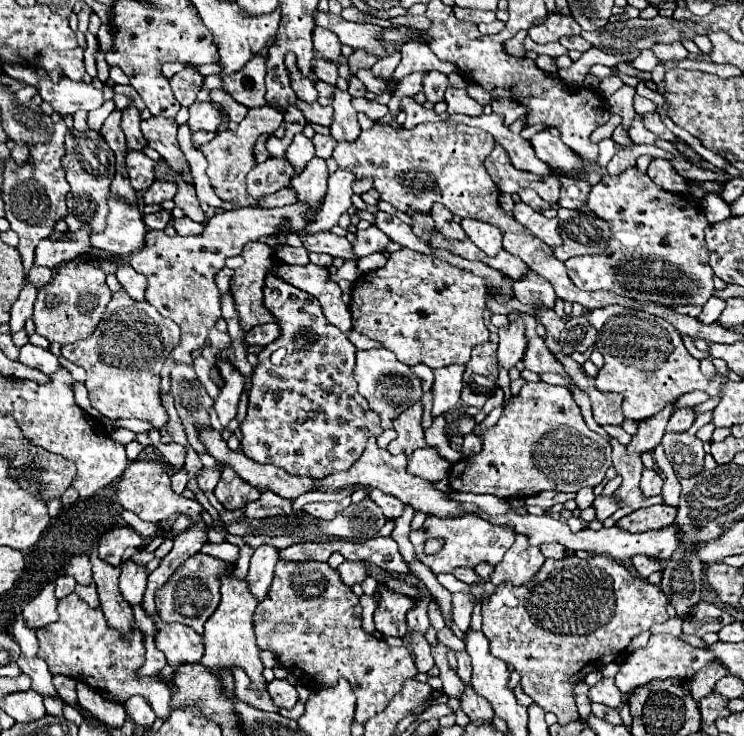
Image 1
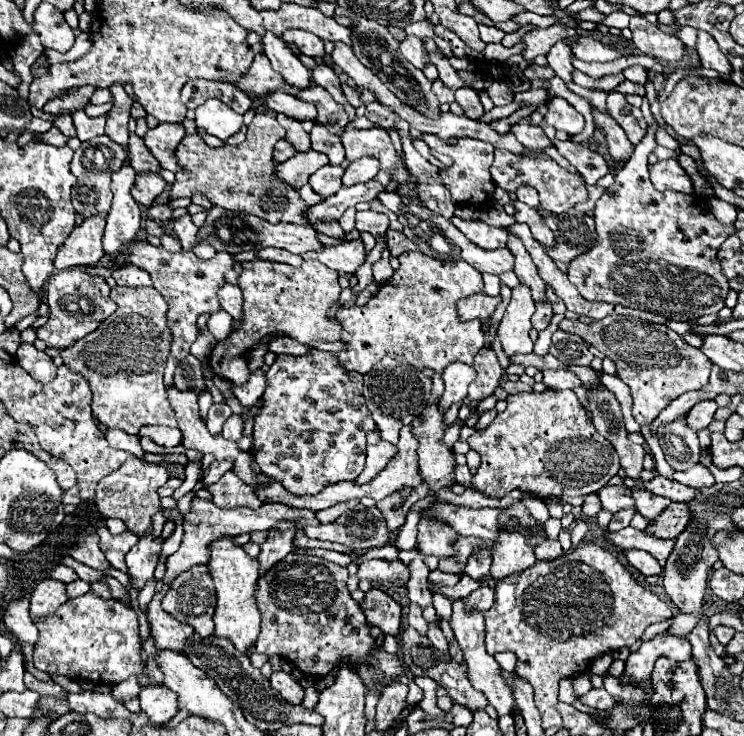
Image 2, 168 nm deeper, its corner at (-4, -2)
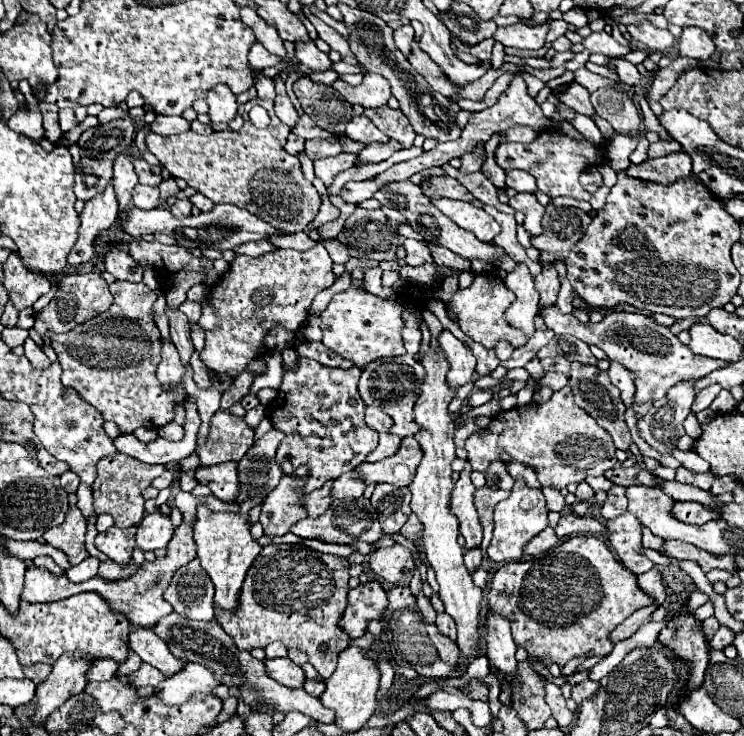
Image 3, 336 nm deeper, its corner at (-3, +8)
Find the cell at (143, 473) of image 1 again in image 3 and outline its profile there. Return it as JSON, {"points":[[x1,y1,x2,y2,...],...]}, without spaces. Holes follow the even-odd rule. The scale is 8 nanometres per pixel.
{"points":[[116,454,116,456,108,456,102,458,98,464,98,478,92,486,94,490,94,512,96,514,112,514,114,524,118,528,128,528,128,526,138,526,140,520,144,518,144,498,142,498,142,490,146,490,150,486,150,482,154,478,158,478,166,468,162,464,146,464,140,462,132,456,126,454]]}

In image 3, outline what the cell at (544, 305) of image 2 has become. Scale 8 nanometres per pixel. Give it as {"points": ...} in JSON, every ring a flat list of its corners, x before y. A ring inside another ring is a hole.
{"points":[[554,266,544,268,534,278,534,284,536,284,536,290,540,294,540,310,544,310,548,306,554,306,556,296,558,296,558,290,560,290,560,280,558,280,558,274,556,274]]}

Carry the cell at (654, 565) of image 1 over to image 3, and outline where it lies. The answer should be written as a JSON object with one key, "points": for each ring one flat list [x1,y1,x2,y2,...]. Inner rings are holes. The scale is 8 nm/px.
{"points":[[624,512,622,516,608,520,606,522,610,530,610,546,616,550,618,558,622,564,634,572,636,576,650,570,654,562,644,556,644,546,642,546,642,524,632,516,630,512]]}

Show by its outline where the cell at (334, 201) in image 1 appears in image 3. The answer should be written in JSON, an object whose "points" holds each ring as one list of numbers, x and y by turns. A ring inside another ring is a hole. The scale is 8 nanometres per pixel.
{"points":[[390,140,388,144,368,144,364,146,358,156,356,156,356,166,364,166,364,164,370,164,370,162,382,162,386,158,390,158,396,150,400,150,400,142,396,140]]}

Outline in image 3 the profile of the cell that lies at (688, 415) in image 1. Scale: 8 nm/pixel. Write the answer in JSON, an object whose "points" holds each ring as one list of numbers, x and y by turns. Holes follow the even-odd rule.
{"points":[[712,384,712,386,704,388,704,390,700,390,700,392,696,394,696,400,694,400,694,404,692,404,692,414,698,414,700,410,708,408,720,390,722,390,722,388,720,388,718,384]]}

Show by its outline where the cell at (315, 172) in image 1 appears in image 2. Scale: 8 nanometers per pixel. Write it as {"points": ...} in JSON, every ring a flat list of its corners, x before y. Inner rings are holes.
{"points":[[327,164,323,168,319,168,311,178,309,178,309,184,311,188,323,196,323,198,329,198,333,196,339,188,341,188,341,176,343,176,343,166,333,166,333,164]]}

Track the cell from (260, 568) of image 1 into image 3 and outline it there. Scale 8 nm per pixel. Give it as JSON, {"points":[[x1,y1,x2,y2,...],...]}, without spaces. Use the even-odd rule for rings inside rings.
{"points":[[298,468,296,476,298,478,282,476,280,484,268,494,262,506,260,522,264,526,264,536,268,538,284,536,286,532,290,532,292,524,308,516,306,510,300,506,300,498,304,494,302,484,308,476,308,468]]}

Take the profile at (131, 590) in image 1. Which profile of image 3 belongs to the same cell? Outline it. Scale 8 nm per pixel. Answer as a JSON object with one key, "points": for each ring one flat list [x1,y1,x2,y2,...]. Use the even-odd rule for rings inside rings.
{"points":[[154,512,154,514,144,516,144,520,140,522,138,534,136,534,136,546,142,552,156,550,156,548,166,546,172,536,174,536,174,526,170,518,162,516,160,512]]}

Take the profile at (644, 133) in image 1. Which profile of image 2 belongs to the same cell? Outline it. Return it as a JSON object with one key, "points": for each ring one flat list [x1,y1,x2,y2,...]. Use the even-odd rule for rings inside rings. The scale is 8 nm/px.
{"points":[[609,92,607,96,607,114,625,130,631,144,641,142,645,136,645,118,639,108,633,108,627,104,625,96,619,92]]}

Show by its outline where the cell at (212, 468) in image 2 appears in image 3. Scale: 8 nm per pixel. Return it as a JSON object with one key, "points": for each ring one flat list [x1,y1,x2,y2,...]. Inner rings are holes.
{"points":[[218,410,218,412,214,414,214,418,212,418,208,442,198,450,200,464,202,464,202,466,216,466,216,464,230,462,230,460,238,462,238,460,248,452,248,448,250,448,252,444,254,444,254,430,250,430,242,418,232,416,228,410]]}

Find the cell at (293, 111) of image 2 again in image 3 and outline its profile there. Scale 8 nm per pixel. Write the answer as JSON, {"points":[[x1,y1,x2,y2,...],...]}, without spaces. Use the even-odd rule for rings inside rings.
{"points":[[254,74,254,78,256,78,254,86,256,86,256,90,258,90,258,96,260,96,260,98,270,98,270,100,274,100,274,98,276,98,274,80,272,80,272,78,264,78,264,76,260,76,260,74]]}

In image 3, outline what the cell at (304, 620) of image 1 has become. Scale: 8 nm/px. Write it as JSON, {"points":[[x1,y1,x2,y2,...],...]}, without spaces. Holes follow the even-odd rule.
{"points":[[302,544,264,546,246,574,238,610,222,612,216,608,216,620,240,650,266,648,280,640,286,648,302,650,326,680,336,668,338,654,350,642,338,624,348,604,348,566,346,558,322,554]]}

